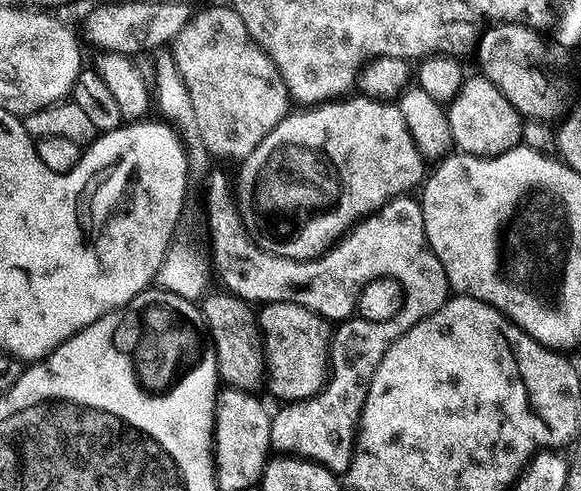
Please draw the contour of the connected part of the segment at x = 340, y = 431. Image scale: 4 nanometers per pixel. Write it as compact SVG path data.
M403 193L388 199L378 211L360 218L327 254L316 260L325 267L355 267L355 271L384 273L395 271L395 280L401 288L401 306L392 319L369 321L352 317L334 328L329 378L323 384L323 390L312 399L280 406L280 411L276 410L271 416L271 445L276 452L309 459L336 473L347 472L355 456L357 428L367 403L367 387L388 348L447 302L449 288L445 269L427 243L420 200L411 197Z

